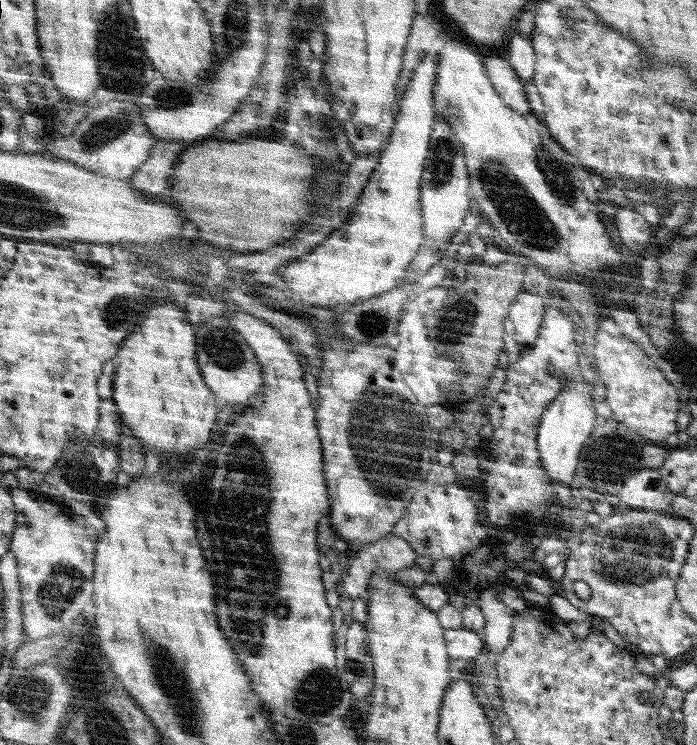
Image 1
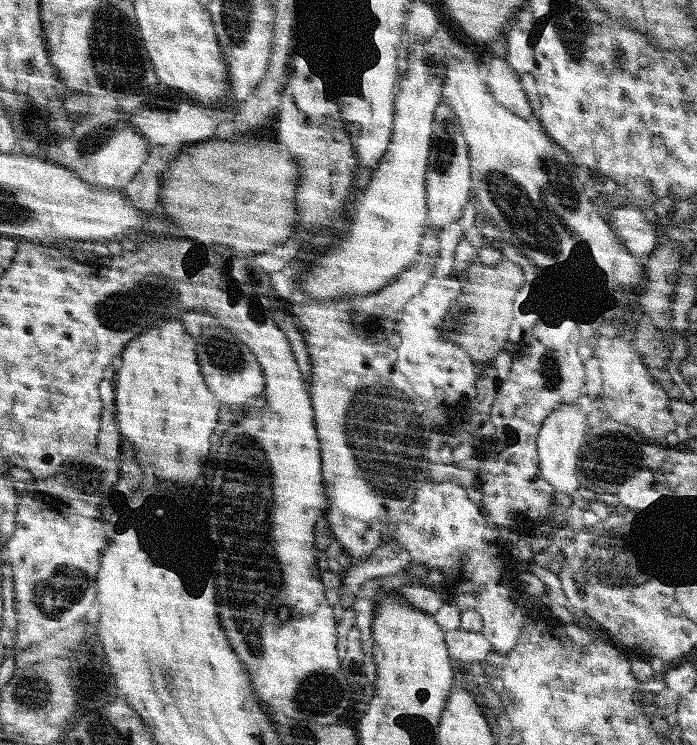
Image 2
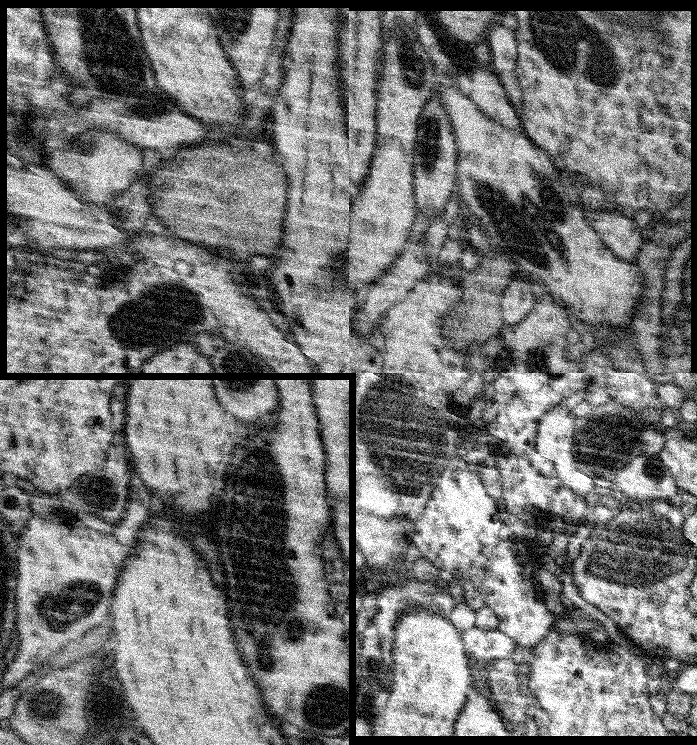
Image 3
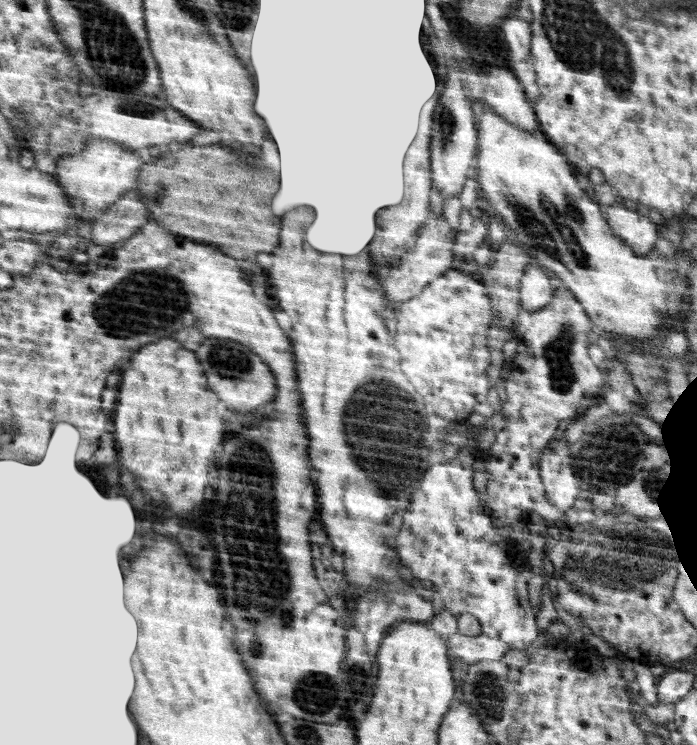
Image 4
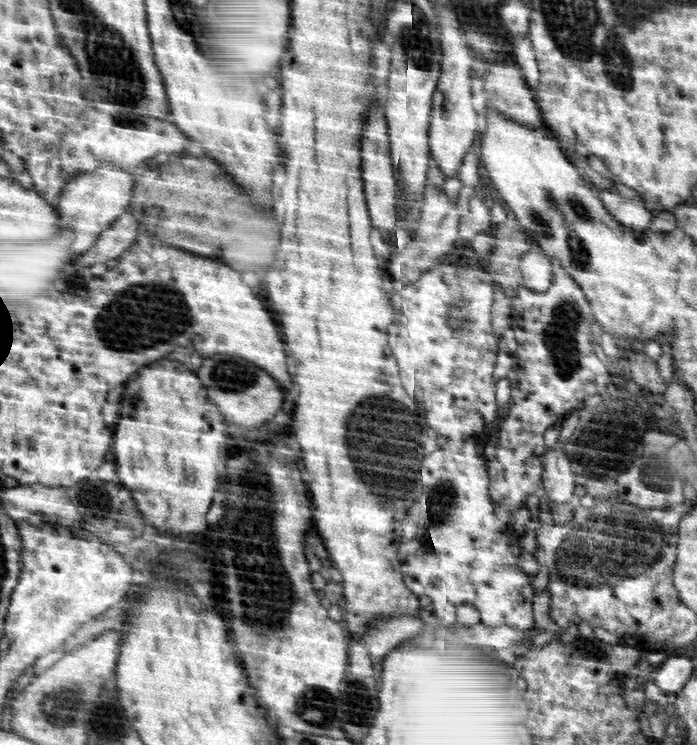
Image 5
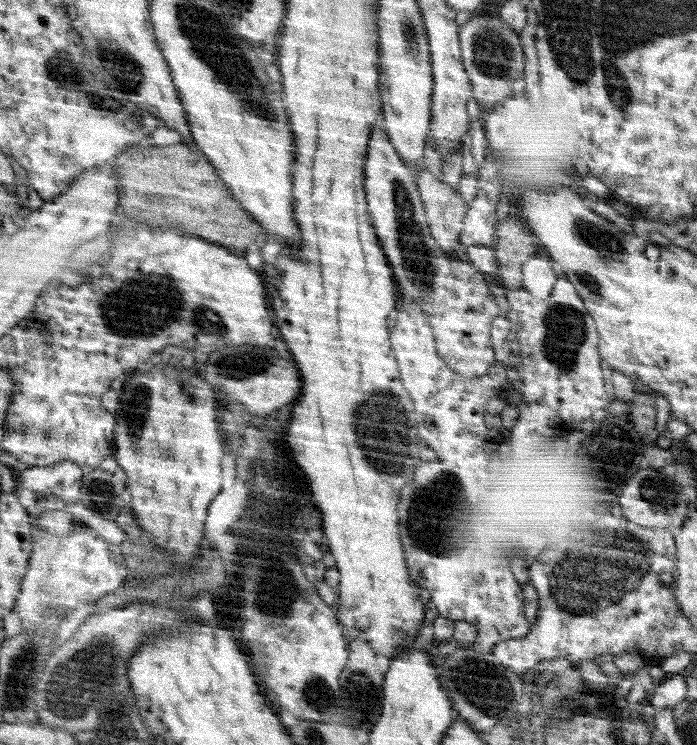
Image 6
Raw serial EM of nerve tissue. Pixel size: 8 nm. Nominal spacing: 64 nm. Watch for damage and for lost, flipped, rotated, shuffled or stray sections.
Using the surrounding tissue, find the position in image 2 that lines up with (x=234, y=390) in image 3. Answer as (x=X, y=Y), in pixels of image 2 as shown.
(x=225, y=377)

